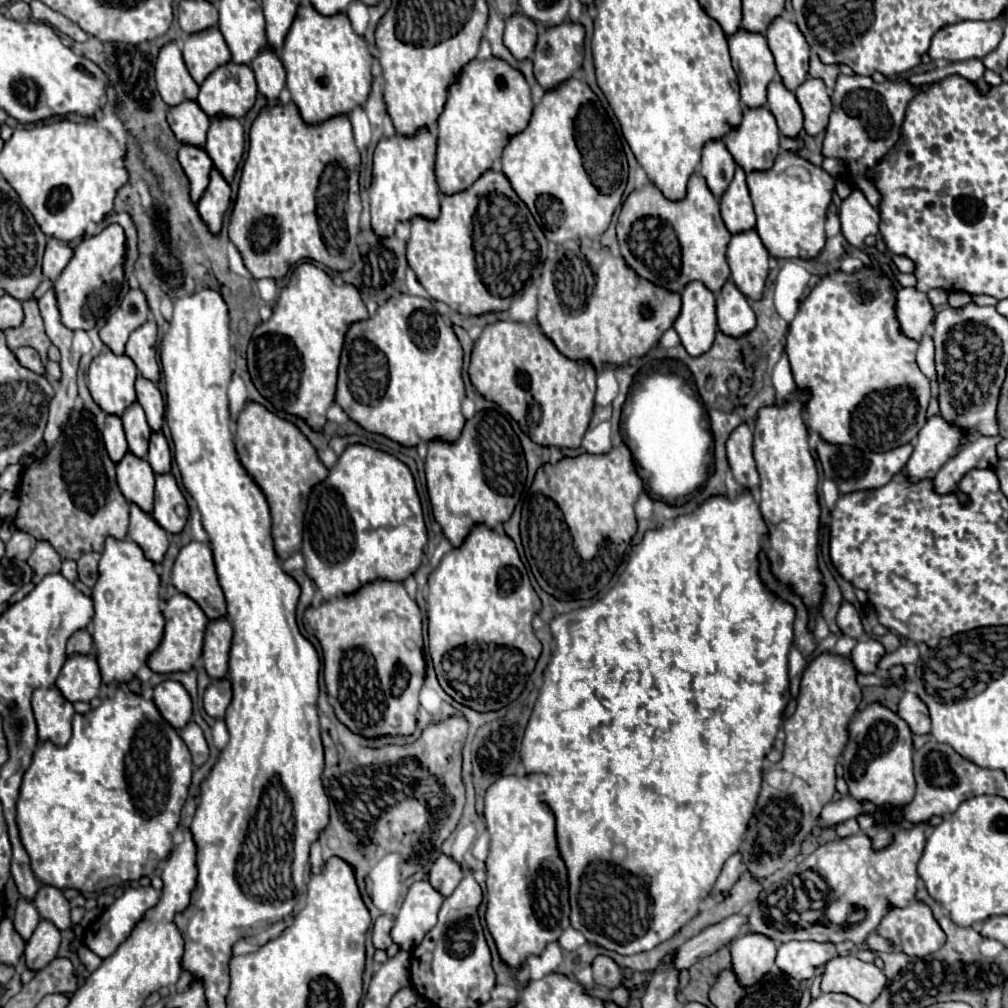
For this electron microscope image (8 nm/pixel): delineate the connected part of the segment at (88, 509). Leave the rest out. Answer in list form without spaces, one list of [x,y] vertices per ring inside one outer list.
[[[80,402],[74,406],[56,444],[46,446],[44,440],[40,442],[16,498],[20,506],[14,526],[32,534],[38,542],[52,544],[62,560],[78,560],[84,552],[102,552],[108,536],[126,538],[128,534],[130,504],[116,484],[114,462],[108,458],[94,414]]]

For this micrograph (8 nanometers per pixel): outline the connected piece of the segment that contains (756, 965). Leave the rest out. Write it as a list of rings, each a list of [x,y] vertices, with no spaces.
[[[744,932],[732,946],[732,968],[742,986],[754,984],[764,972],[770,972],[776,958],[776,944],[764,934]]]

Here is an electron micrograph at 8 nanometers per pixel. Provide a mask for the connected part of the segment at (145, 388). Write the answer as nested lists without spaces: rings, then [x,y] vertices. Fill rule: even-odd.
[[[138,376],[136,378],[136,398],[146,412],[150,428],[158,432],[164,420],[164,398],[162,398],[160,388],[154,382],[148,382],[148,378]]]

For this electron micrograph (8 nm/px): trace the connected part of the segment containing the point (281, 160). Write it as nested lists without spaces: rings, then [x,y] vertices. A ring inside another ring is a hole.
[[[294,102],[274,104],[260,110],[250,128],[250,148],[242,168],[238,196],[230,214],[228,234],[240,250],[244,264],[254,278],[282,278],[288,266],[304,258],[316,260],[334,270],[348,270],[360,230],[360,152],[354,144],[348,114],[332,116],[320,124],[302,120]]]

